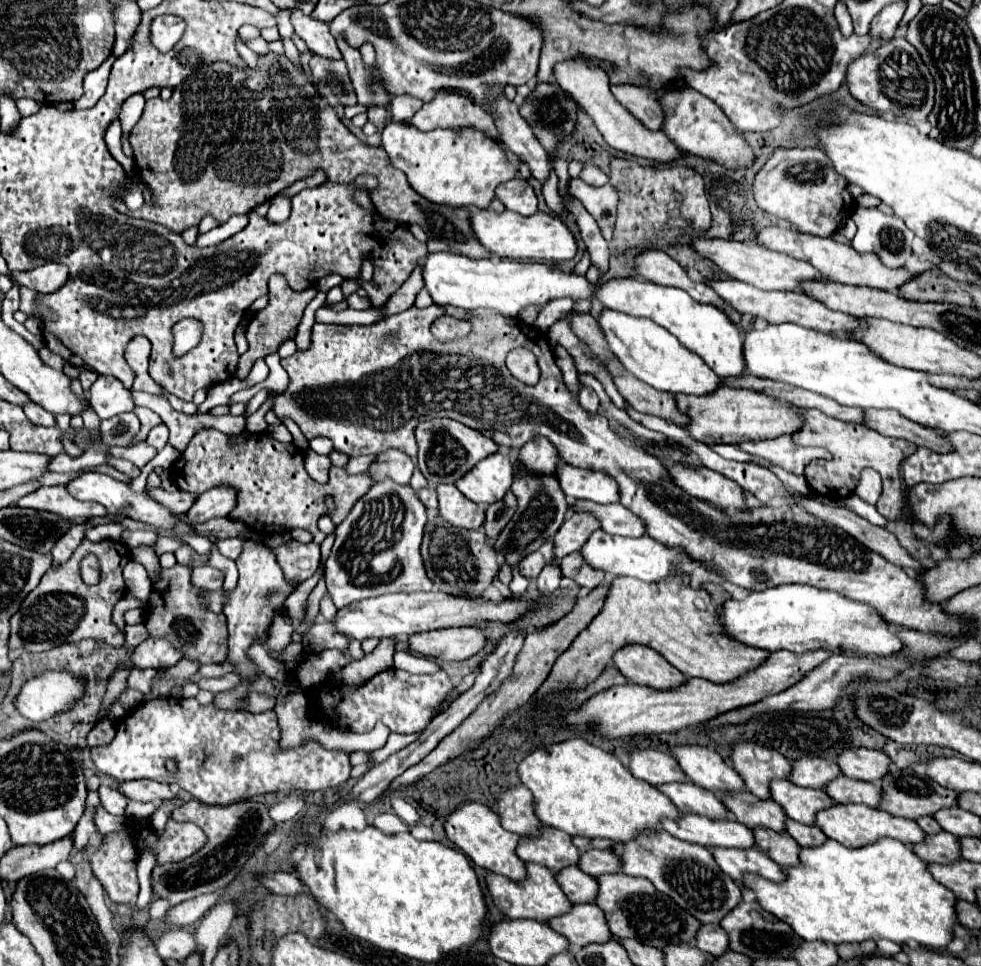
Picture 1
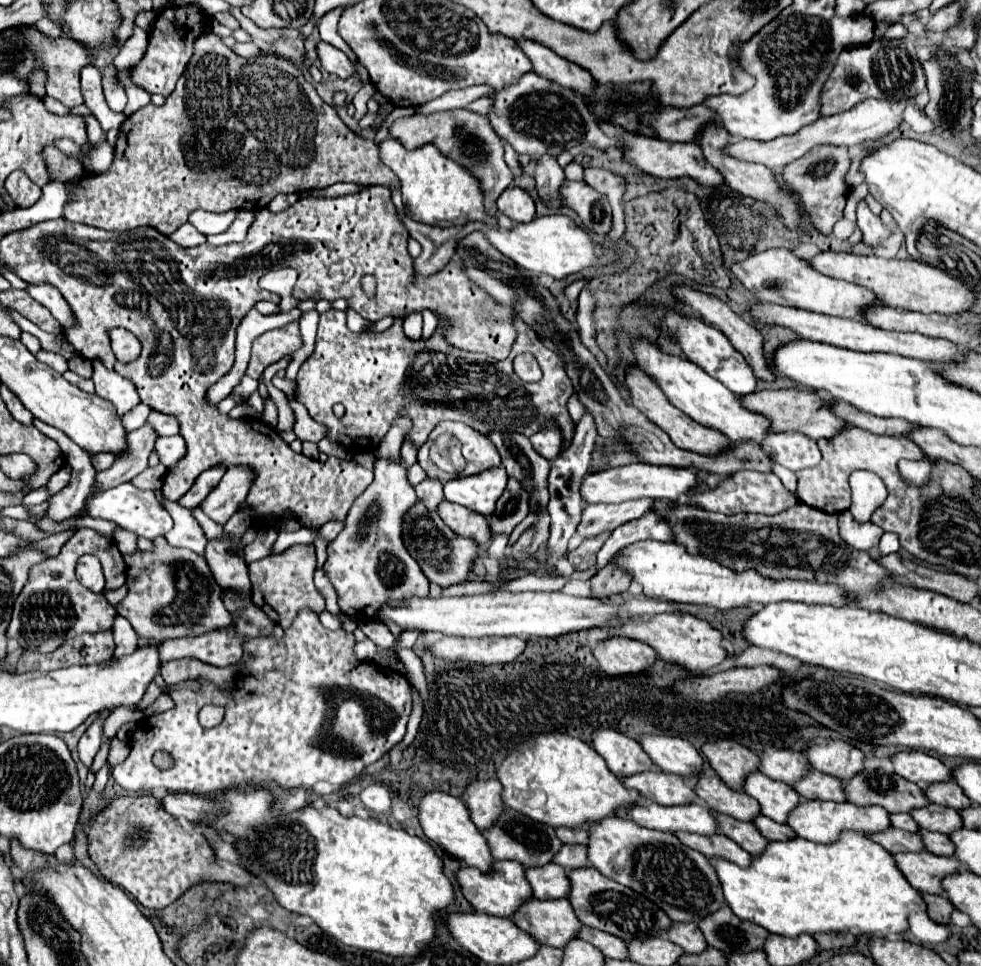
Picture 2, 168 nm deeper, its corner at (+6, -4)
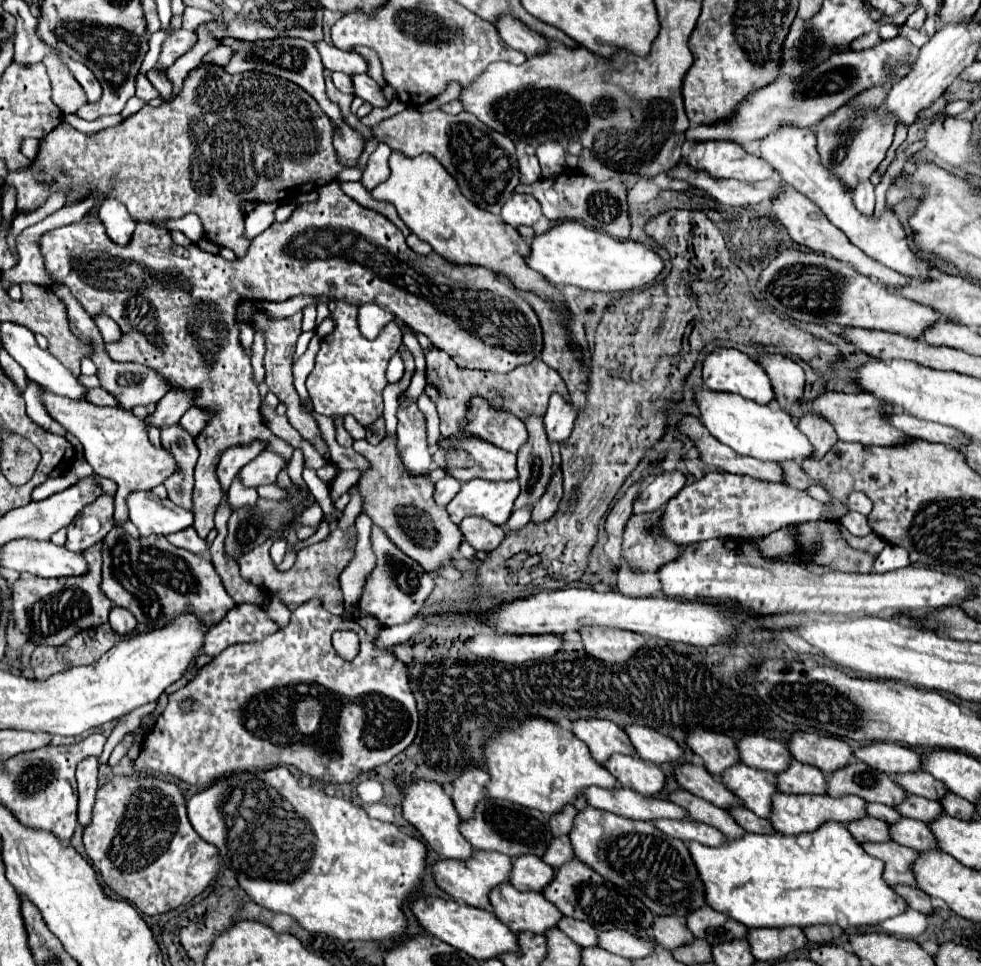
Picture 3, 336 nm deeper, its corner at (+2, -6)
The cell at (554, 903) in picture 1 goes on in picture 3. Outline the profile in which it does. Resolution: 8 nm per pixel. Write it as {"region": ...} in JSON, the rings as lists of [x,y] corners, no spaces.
{"region":[[[474,850],[474,854],[470,856],[470,860],[438,860],[432,866],[432,878],[436,882],[436,886],[440,890],[444,890],[448,896],[452,896],[458,902],[476,906],[476,908],[484,908],[490,910],[490,900],[488,900],[488,892],[502,882],[508,882],[510,876],[510,868],[512,868],[512,858],[500,852],[478,852]]]}

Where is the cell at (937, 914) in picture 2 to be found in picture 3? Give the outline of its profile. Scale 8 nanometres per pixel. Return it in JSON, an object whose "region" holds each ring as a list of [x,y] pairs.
{"region":[[[896,884],[896,894],[906,900],[908,908],[918,910],[918,912],[922,912],[922,914],[930,914],[930,912],[932,912],[930,896],[924,894],[922,890],[918,890],[918,888],[914,888],[914,886],[900,886],[900,884]]]}

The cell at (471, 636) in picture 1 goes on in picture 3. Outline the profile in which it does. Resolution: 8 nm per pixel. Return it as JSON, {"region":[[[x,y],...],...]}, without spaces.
{"region":[[[484,632],[484,634],[468,640],[466,648],[484,658],[520,664],[526,660],[554,656],[554,652],[558,652],[558,648],[562,648],[562,642],[556,634],[516,636],[516,634],[508,634],[508,632]]]}

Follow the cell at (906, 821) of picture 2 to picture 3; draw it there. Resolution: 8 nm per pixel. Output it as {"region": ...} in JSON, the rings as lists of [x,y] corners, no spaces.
{"region":[[[866,804],[866,814],[872,818],[878,818],[878,820],[884,820],[888,824],[892,824],[900,818],[900,814],[894,812],[892,806],[884,806],[884,804]]]}

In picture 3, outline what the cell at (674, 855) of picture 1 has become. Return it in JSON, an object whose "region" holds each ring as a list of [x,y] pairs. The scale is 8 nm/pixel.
{"region":[[[592,806],[580,810],[570,830],[570,842],[580,862],[594,868],[600,876],[626,888],[640,898],[656,916],[686,916],[688,912],[706,906],[704,884],[682,840],[666,836],[652,822],[626,820],[612,812],[602,812]]]}

